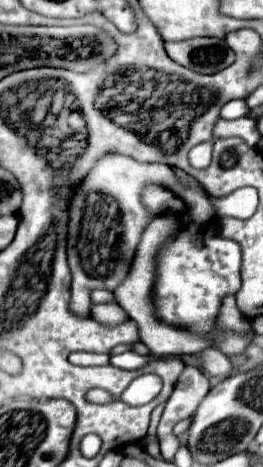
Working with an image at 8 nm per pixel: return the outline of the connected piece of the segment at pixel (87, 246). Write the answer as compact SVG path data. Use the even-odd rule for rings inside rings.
M104 155L96 167L88 173L82 185L76 189L70 205L70 229L68 229L68 265L72 269L72 291L90 295L92 289L114 291L130 273L130 265L136 255L142 233L152 221L150 211L142 203L142 191L146 185L158 185L172 191L178 199L188 205L188 217L192 223L208 223L215 217L215 211L206 193L200 191L200 183L164 165L164 163L138 163L126 155ZM190 183L192 187L186 187Z

